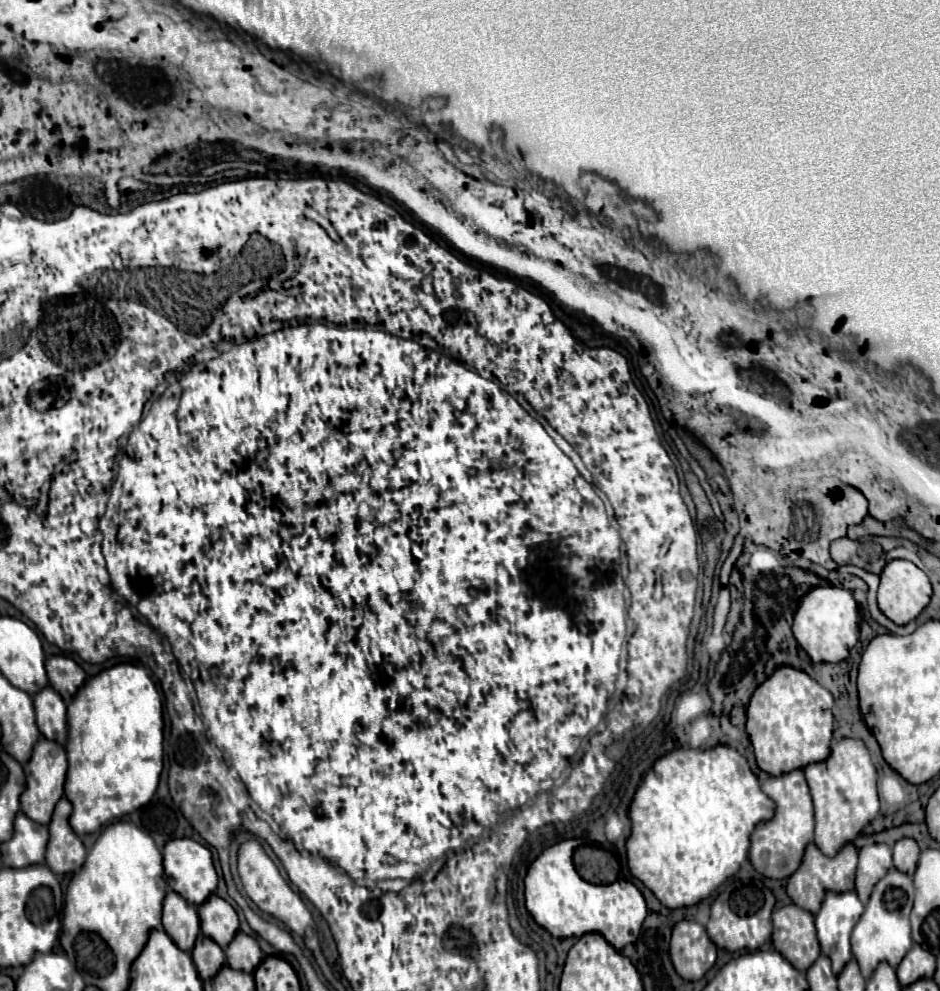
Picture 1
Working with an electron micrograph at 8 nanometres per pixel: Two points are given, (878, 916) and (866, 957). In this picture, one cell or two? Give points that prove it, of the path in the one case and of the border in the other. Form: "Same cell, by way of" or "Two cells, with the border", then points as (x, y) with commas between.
Same cell, by way of (878, 943)

